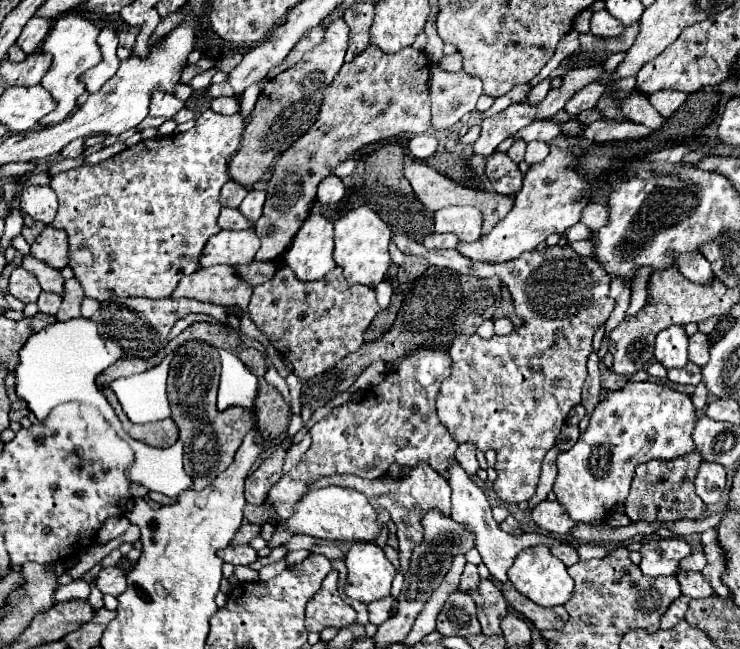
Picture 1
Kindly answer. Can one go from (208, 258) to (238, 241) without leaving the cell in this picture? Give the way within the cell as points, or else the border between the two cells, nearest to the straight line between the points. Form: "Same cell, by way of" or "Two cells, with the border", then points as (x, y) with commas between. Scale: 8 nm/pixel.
Same cell, by way of (229, 252)

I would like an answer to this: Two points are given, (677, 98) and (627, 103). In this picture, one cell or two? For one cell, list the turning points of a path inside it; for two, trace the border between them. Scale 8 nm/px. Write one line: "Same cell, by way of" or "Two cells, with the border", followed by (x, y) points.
Two cells, with the border (649, 98), (650, 104), (652, 104), (652, 106), (654, 106), (654, 108), (656, 108), (656, 110), (658, 110), (658, 112), (666, 119)

